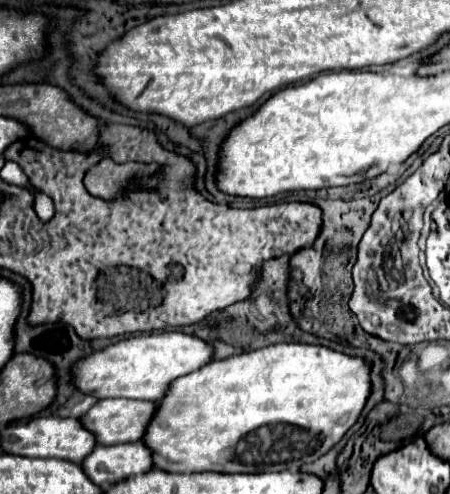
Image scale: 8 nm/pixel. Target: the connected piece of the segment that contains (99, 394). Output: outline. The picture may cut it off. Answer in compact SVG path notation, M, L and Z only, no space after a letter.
M163 331L153 335L141 335L123 339L115 345L109 345L103 351L97 351L81 359L73 369L73 381L79 391L89 393L97 399L107 397L125 397L125 399L143 399L159 403L165 397L169 385L183 375L189 375L203 365L215 359L215 347L207 341L181 333L181 331Z

